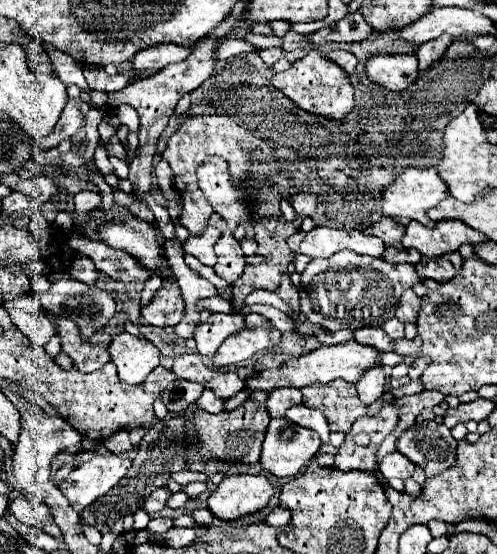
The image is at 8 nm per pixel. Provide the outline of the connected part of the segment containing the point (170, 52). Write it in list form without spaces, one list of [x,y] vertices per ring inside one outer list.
[[[172,43],[148,47],[132,59],[132,69],[136,73],[136,75],[132,75],[132,81],[146,79],[146,77],[158,73],[160,69],[164,69],[168,63],[180,63],[188,53],[190,53],[190,47],[180,47],[180,45],[172,45]]]

